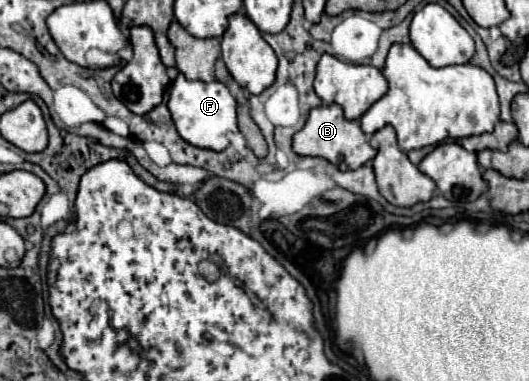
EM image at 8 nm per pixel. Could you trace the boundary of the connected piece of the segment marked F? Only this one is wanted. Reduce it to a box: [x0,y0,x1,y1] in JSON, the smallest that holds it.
[168,74,238,152]

